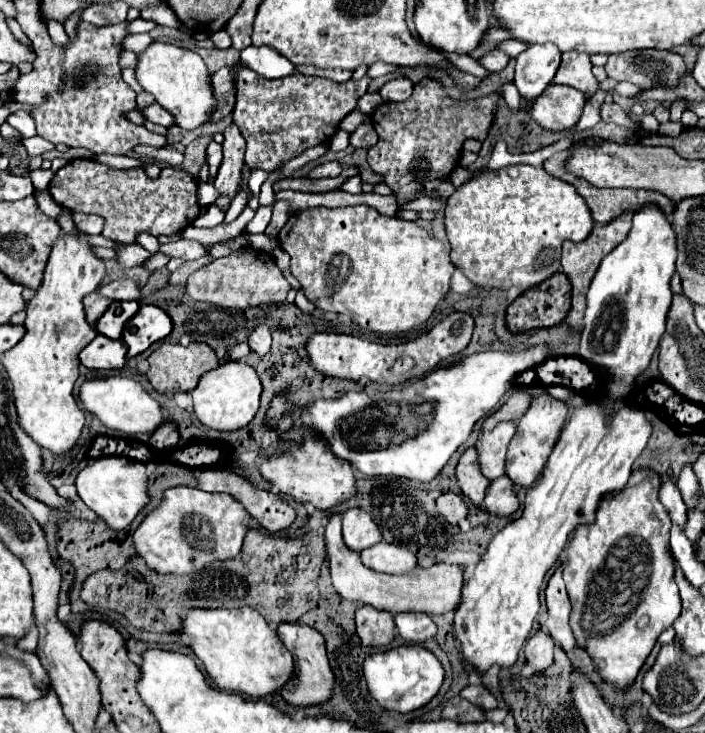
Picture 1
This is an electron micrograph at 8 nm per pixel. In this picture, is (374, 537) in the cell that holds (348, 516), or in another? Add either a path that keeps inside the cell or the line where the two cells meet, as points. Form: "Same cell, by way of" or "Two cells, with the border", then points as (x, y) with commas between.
Same cell, by way of (369, 537)

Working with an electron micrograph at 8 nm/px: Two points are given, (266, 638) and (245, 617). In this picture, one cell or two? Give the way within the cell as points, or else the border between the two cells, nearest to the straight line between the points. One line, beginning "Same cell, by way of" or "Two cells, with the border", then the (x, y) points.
Same cell, by way of (258, 625)

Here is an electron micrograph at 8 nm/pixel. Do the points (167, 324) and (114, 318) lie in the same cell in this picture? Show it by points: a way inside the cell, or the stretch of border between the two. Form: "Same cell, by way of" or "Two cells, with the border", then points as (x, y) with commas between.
Two cells, with the border (121, 340), (123, 329), (125, 329), (126, 324), (137, 314), (137, 311), (139, 311), (140, 309), (141, 303)

